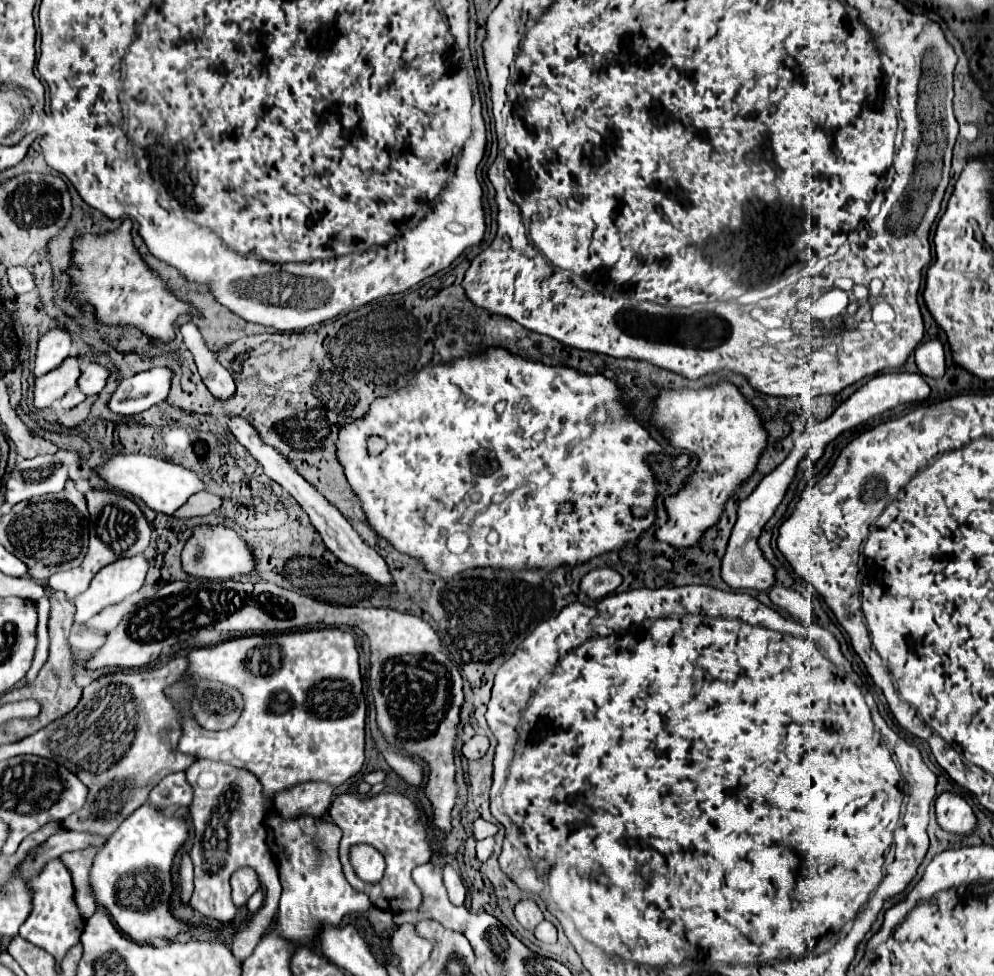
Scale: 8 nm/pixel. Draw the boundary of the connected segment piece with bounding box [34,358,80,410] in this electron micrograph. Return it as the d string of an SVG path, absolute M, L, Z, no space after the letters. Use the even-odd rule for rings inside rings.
M68 358L62 366L48 372L42 378L36 378L34 384L34 406L36 408L48 408L52 402L62 398L70 388L76 386L76 380L80 376L78 358Z

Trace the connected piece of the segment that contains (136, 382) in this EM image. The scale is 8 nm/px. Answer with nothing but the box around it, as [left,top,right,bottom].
[108,368,172,416]

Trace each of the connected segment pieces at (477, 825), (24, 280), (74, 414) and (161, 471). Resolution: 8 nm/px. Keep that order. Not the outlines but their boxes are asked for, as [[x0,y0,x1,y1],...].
[[472,818,498,840],[8,268,34,294],[56,396,96,428],[94,454,206,514]]

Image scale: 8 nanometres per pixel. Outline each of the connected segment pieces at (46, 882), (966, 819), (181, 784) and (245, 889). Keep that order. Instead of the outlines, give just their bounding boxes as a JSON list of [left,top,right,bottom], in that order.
[[20,858,84,960],[936,792,978,834],[148,772,192,810],[230,866,260,908]]

